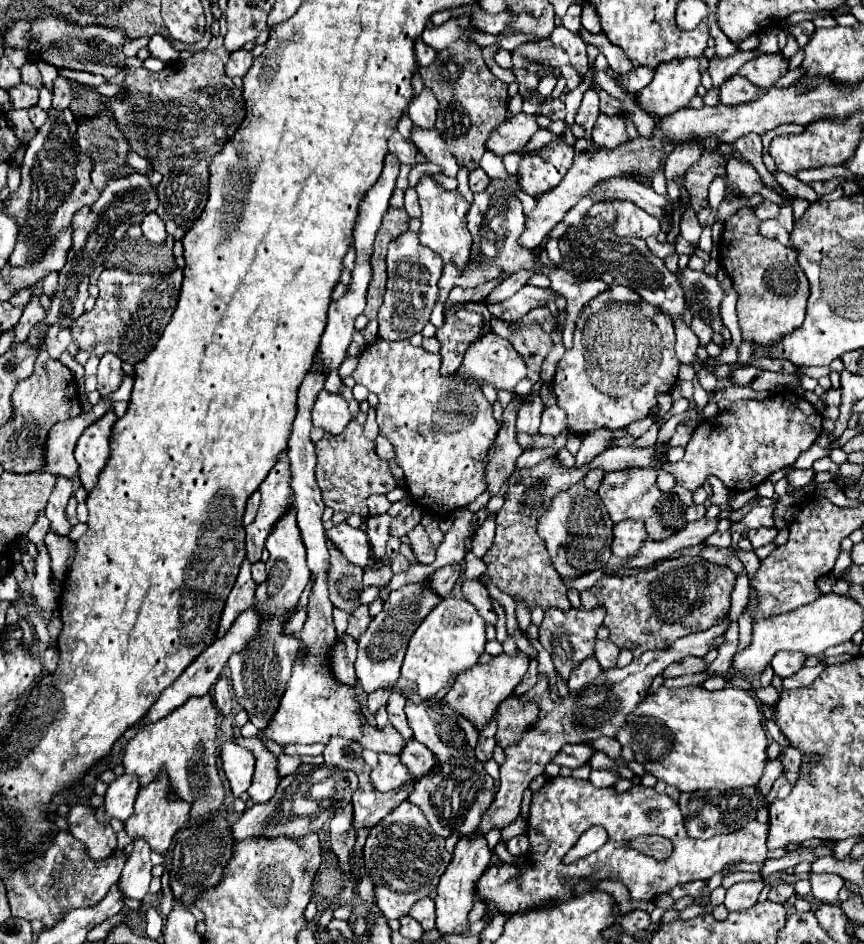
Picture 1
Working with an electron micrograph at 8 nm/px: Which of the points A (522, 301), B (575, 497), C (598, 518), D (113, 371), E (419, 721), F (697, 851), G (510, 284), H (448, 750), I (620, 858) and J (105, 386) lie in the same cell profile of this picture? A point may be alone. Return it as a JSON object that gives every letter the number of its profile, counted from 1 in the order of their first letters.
{"A":1,"B":2,"C":2,"D":3,"E":4,"F":5,"G":6,"H":4,"I":5,"J":3}

